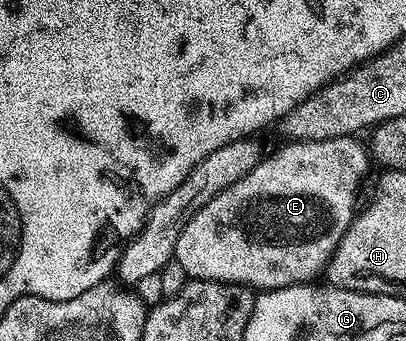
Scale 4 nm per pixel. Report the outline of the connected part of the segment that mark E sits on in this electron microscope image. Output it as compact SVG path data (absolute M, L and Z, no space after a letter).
M350 135L325 141L287 141L289 143L285 144L276 155L268 154L263 158L257 165L257 169L253 169L253 173L245 173L245 177L241 177L241 181L237 181L233 185L229 185L229 189L217 193L217 197L213 197L213 201L209 201L209 205L197 209L197 213L193 213L181 229L181 237L177 237L177 249L175 250L174 259L181 265L181 269L185 269L188 280L208 279L218 283L239 283L243 287L259 291L272 291L278 287L291 287L294 283L310 283L318 280L318 275L320 278L324 274L327 262L333 257L341 237L356 217L357 208L360 206L359 186L362 185L367 170L373 167L368 148L364 144L362 147L358 143L359 141L358 138Z

